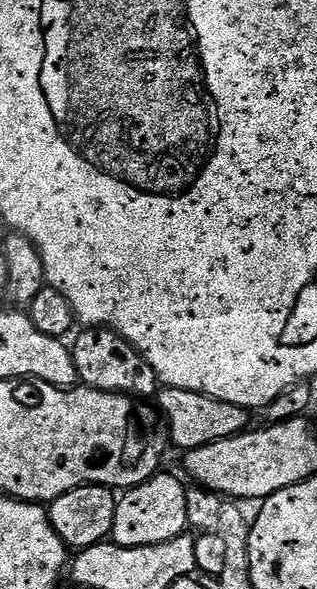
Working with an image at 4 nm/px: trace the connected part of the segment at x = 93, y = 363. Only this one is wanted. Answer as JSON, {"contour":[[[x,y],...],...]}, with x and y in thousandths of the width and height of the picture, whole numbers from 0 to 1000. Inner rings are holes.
{"contour":[[[284,555],[256,564],[252,570],[243,567],[224,577],[221,594],[240,621],[243,645],[262,655],[363,671],[413,671],[445,681],[476,679],[476,671],[483,669],[483,676],[495,669],[498,645],[486,626],[420,582],[397,579],[347,555]]]}

